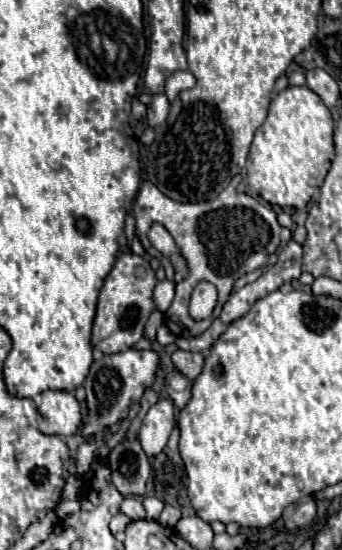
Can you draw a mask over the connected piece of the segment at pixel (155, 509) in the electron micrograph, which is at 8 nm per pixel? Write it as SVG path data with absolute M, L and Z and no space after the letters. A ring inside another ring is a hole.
M143 498L143 506L145 506L145 512L147 512L147 518L157 520L165 504L161 500L157 500L157 498Z

